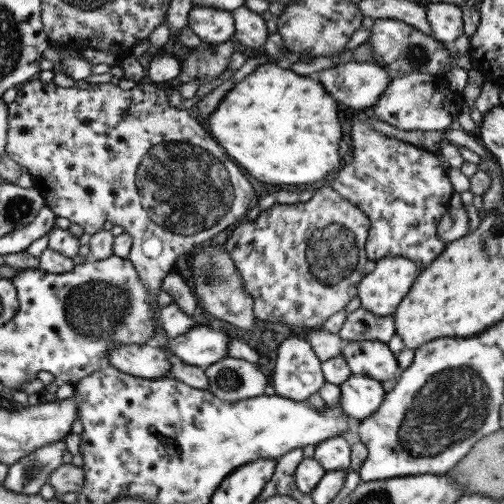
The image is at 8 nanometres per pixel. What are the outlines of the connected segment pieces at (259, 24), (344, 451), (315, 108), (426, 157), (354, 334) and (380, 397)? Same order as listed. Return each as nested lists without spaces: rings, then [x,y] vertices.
[[[245,4],[231,13],[235,22],[234,40],[251,48],[256,54],[262,53],[263,45],[270,36],[262,14],[253,12]]]
[[[335,436],[315,446],[314,459],[326,471],[350,470],[351,468],[351,446],[343,437]]]
[[[277,63],[261,64],[244,80],[234,84],[204,123],[216,142],[226,148],[228,156],[232,156],[248,174],[266,184],[310,184],[322,180],[342,164],[338,154],[342,128],[334,98],[320,82],[298,76],[290,67]]]
[[[368,117],[359,119],[352,126],[352,148],[354,162],[346,166],[332,186],[338,194],[349,200],[356,208],[368,215],[371,227],[365,245],[365,252],[370,261],[378,262],[384,258],[408,258],[418,266],[418,272],[424,272],[438,256],[446,250],[447,244],[436,234],[437,222],[450,207],[450,196],[455,192],[448,179],[447,169],[436,158],[434,152],[423,150],[423,147],[405,143],[394,137],[380,134],[371,127]]]
[[[361,307],[347,316],[338,333],[343,342],[373,340],[387,343],[396,332],[392,315],[374,316]]]
[[[351,374],[348,380],[340,385],[340,404],[343,412],[346,413],[350,419],[356,418],[359,422],[373,415],[378,410],[378,407],[385,399],[386,392],[382,384],[378,380],[373,380],[369,376],[363,374]]]

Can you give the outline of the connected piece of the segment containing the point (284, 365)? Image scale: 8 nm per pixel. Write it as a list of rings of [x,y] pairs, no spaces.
[[[300,331],[291,333],[278,347],[276,366],[271,383],[276,390],[276,395],[290,400],[304,400],[307,402],[310,396],[318,393],[324,387],[324,384],[325,376],[321,369],[321,360],[312,350],[311,344],[307,339],[303,338]]]

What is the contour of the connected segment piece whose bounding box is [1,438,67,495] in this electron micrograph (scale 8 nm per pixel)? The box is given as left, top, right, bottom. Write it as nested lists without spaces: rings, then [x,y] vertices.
[[[65,438],[34,449],[9,467],[1,484],[18,494],[38,494],[56,467],[63,463],[62,456],[66,449]]]

